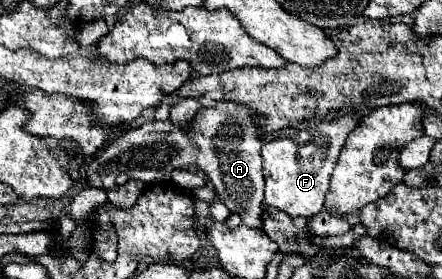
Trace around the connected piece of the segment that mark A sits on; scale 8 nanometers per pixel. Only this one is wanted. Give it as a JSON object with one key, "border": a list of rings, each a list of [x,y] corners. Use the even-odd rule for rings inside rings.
{"border":[[[220,99],[212,107],[200,107],[188,129],[174,125],[170,119],[146,123],[138,129],[122,133],[98,157],[94,157],[86,167],[86,179],[92,183],[92,187],[108,191],[112,187],[124,185],[130,179],[140,179],[146,185],[166,183],[172,179],[174,169],[186,169],[188,165],[194,165],[214,185],[218,199],[232,213],[242,217],[244,225],[260,229],[260,201],[264,199],[260,155],[264,141],[256,129],[260,119],[262,115],[244,103]]]}

